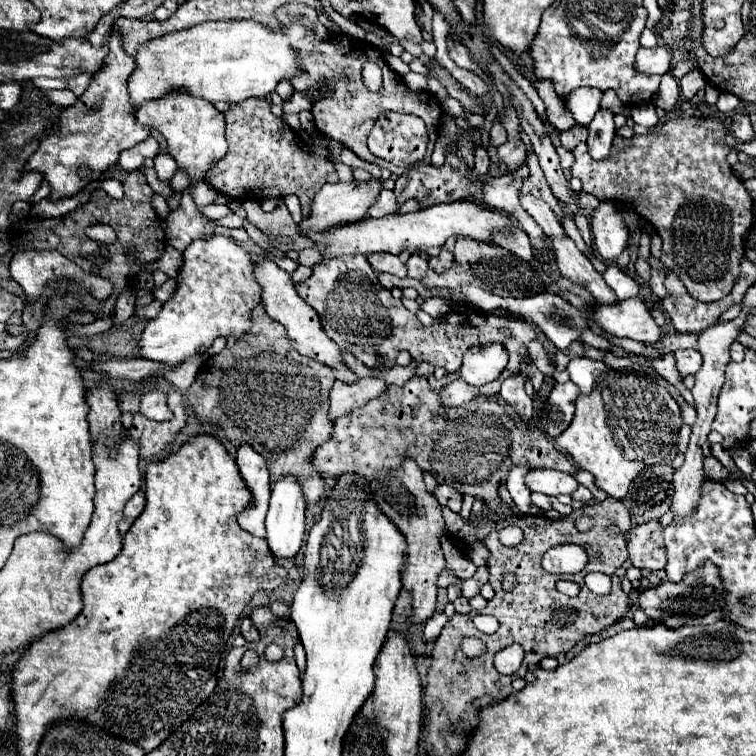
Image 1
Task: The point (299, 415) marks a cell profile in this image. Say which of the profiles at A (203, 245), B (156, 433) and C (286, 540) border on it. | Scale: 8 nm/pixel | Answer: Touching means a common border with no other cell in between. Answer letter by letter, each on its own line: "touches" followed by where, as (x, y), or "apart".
A: touches (250, 325)
B: touches (185, 402)
C: touches (298, 482)

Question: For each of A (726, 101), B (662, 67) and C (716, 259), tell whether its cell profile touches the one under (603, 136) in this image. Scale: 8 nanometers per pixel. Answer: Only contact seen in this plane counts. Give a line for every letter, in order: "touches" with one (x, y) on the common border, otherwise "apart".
A: apart
B: apart
C: touches (600, 159)

